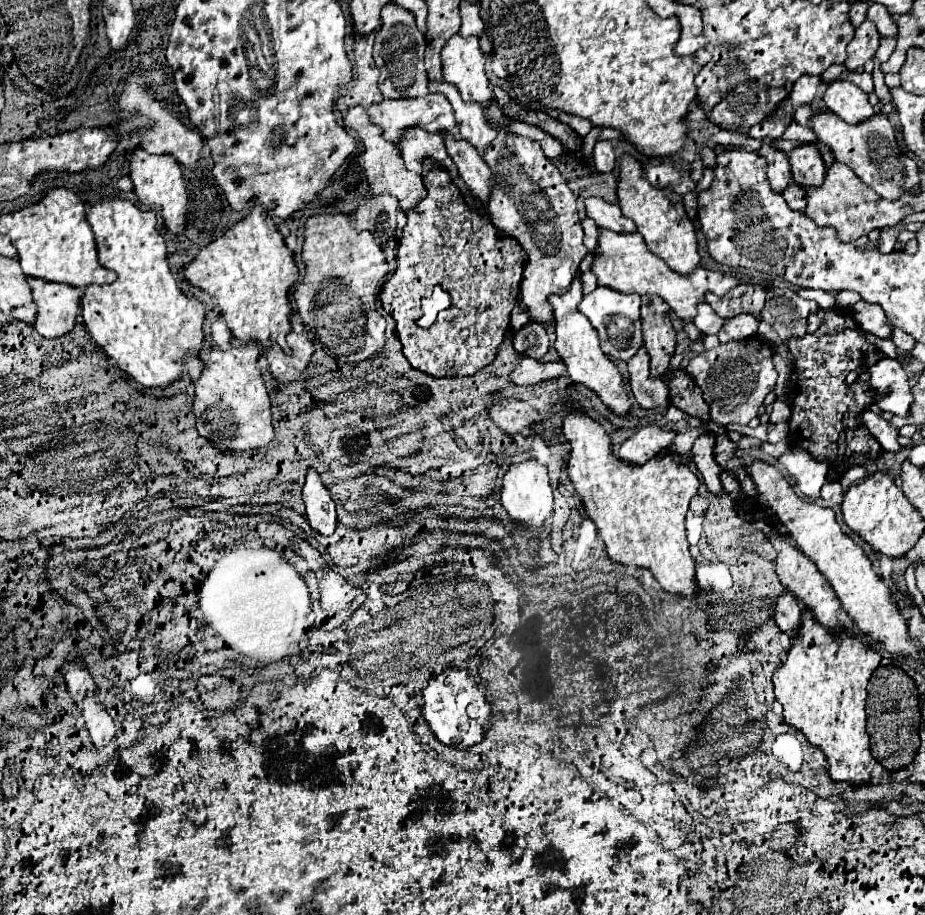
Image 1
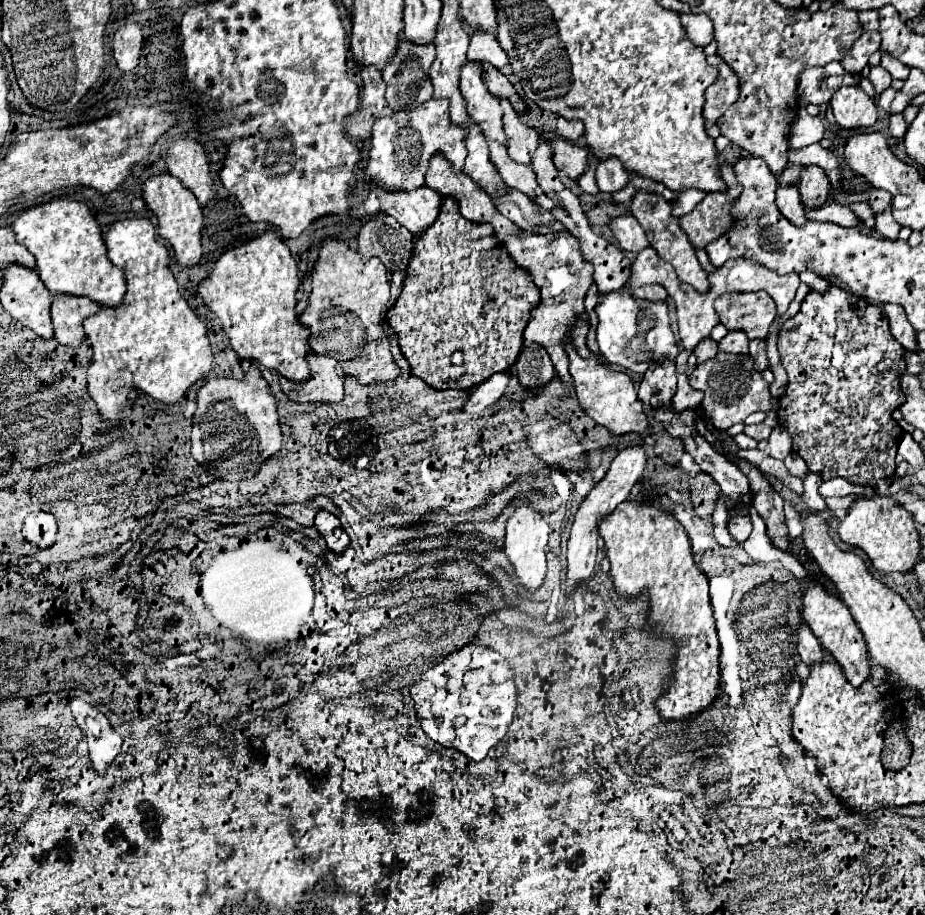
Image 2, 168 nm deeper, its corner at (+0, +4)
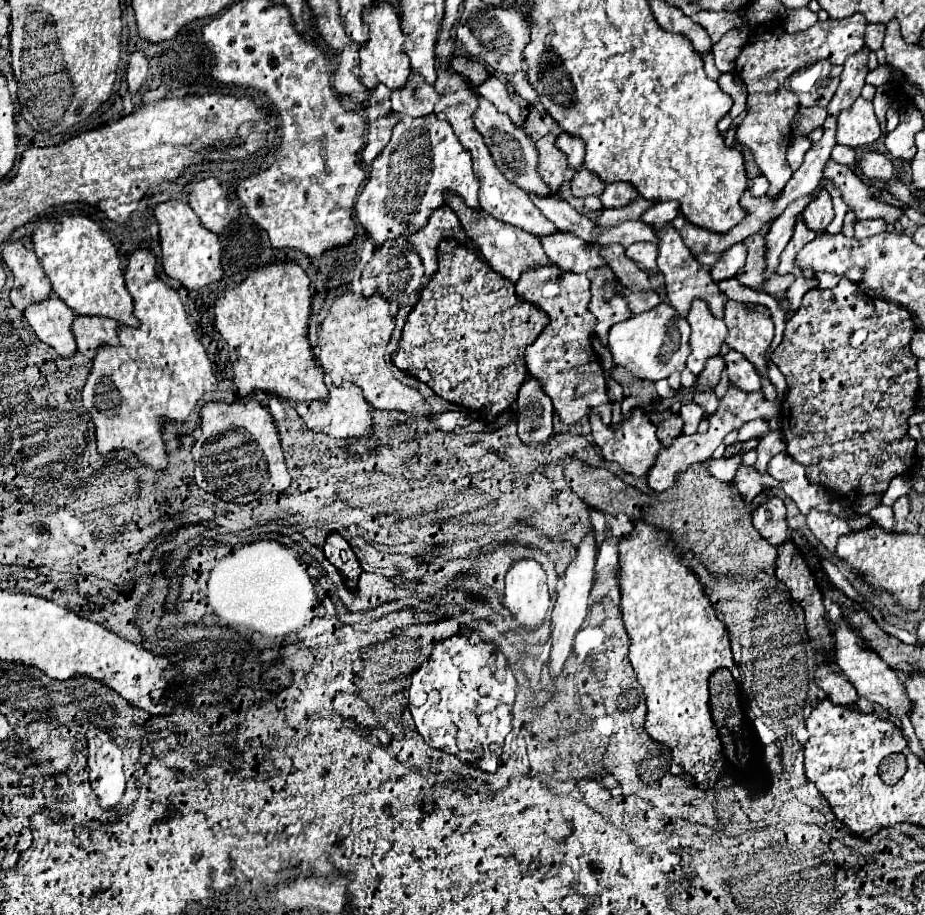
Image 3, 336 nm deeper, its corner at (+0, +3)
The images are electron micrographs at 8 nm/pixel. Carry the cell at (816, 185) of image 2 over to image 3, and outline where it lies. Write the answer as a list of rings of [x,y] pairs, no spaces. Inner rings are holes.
[[[820,187],[814,201],[806,205],[806,211],[802,211],[802,217],[804,217],[806,227],[812,231],[824,231],[828,223],[834,219],[832,197],[824,187]]]

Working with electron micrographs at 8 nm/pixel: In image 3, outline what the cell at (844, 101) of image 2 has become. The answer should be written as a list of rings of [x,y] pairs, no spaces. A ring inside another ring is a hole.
[[[858,97],[852,107],[838,115],[836,141],[848,147],[862,147],[874,143],[882,135],[880,123],[874,115],[872,101]]]

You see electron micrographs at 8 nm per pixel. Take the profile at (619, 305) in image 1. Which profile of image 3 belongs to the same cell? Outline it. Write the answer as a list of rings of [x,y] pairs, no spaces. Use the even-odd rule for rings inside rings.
[[[660,303],[654,311],[630,315],[626,321],[610,327],[608,349],[616,365],[622,365],[638,379],[658,381],[668,377],[674,371],[682,371],[686,357],[690,355],[688,347],[690,327],[668,303]]]

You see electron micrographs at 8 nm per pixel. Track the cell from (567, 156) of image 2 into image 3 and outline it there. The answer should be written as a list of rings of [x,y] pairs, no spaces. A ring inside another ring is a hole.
[[[586,167],[574,169],[570,189],[576,197],[586,197],[586,195],[600,195],[604,189],[602,179],[598,179],[592,171],[586,171]]]

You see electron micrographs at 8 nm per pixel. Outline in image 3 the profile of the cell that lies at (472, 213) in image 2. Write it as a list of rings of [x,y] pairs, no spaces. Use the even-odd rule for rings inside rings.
[[[446,193],[446,205],[458,215],[466,235],[470,239],[474,239],[476,247],[480,249],[484,261],[494,269],[498,271],[500,275],[504,275],[506,279],[510,279],[512,283],[518,281],[520,273],[530,269],[530,267],[536,267],[536,265],[550,265],[552,261],[548,259],[548,255],[544,253],[542,249],[542,243],[536,235],[530,235],[526,231],[516,231],[516,227],[510,227],[490,215],[486,215],[482,209],[480,211],[470,211],[470,207],[466,207],[464,199],[458,199],[458,195],[450,195]]]

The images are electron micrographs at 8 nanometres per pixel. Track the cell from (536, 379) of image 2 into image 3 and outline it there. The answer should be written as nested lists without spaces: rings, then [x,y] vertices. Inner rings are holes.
[[[528,373],[516,399],[518,437],[528,445],[540,445],[552,435],[554,407],[550,397],[542,391],[542,383]]]

